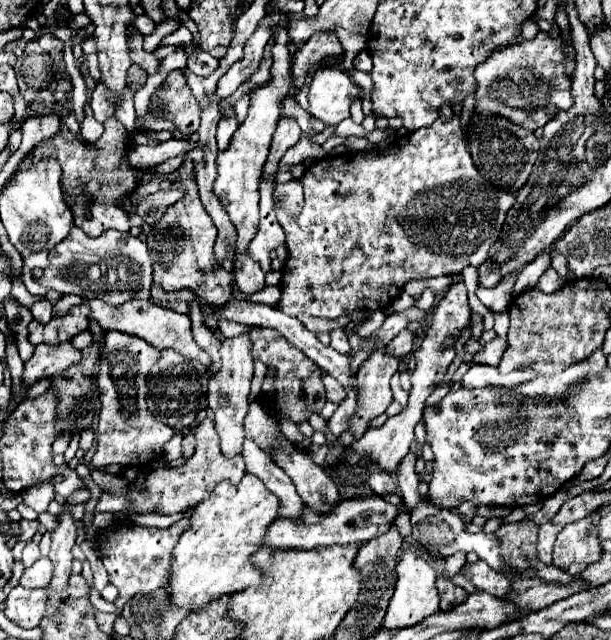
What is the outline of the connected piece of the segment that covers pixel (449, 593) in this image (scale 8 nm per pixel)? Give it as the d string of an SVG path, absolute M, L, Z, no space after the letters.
M439 576L437 578L437 588L441 592L441 612L449 612L451 608L455 608L457 604L463 604L461 600L461 594L463 594L463 588L459 586L453 586L445 576Z

